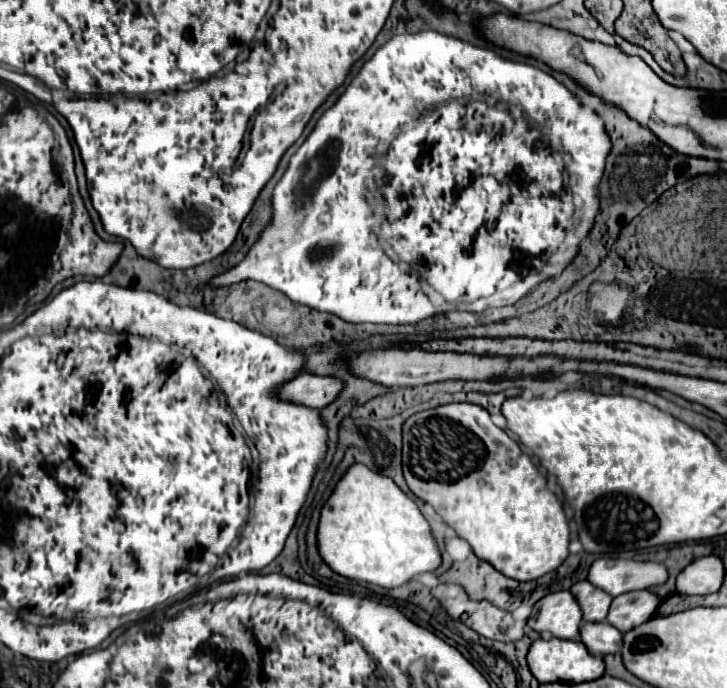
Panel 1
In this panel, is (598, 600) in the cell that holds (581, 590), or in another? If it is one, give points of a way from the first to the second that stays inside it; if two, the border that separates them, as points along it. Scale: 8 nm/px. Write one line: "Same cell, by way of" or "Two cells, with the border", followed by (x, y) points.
Same cell, by way of (588, 601)

